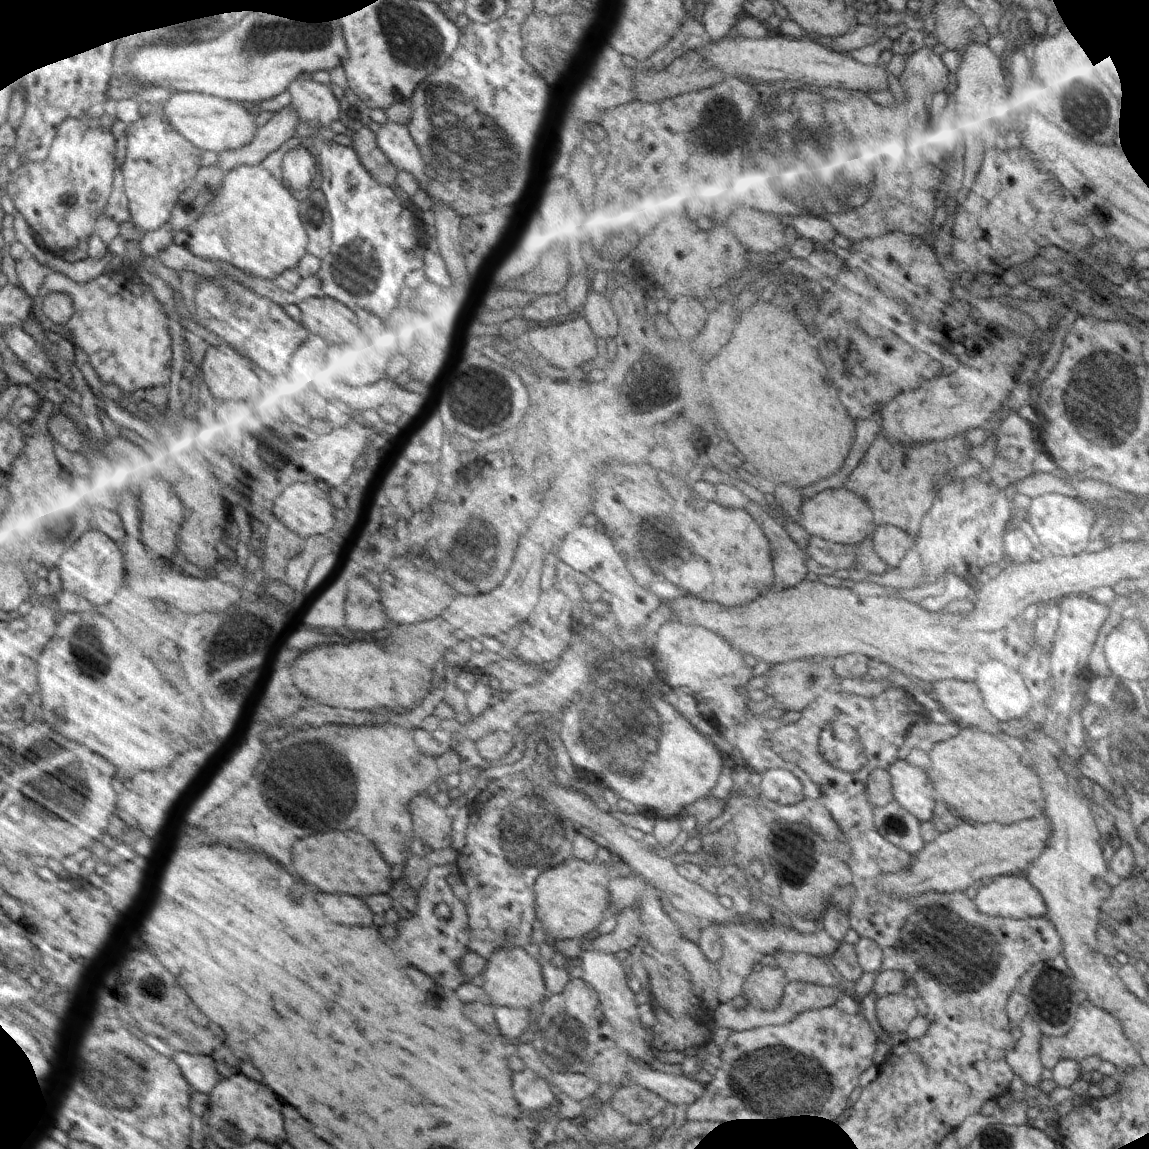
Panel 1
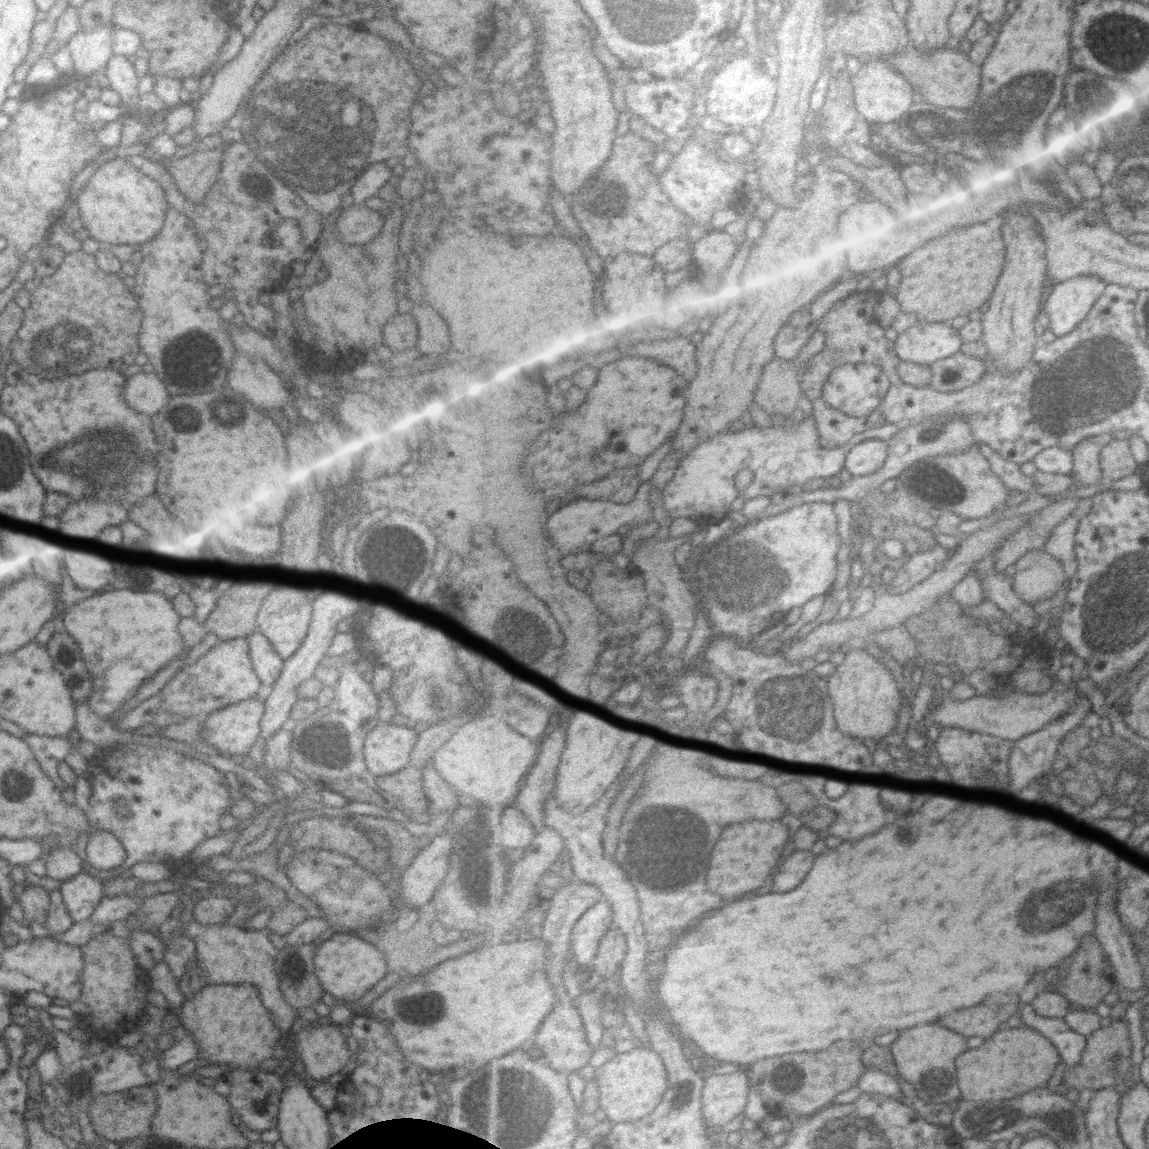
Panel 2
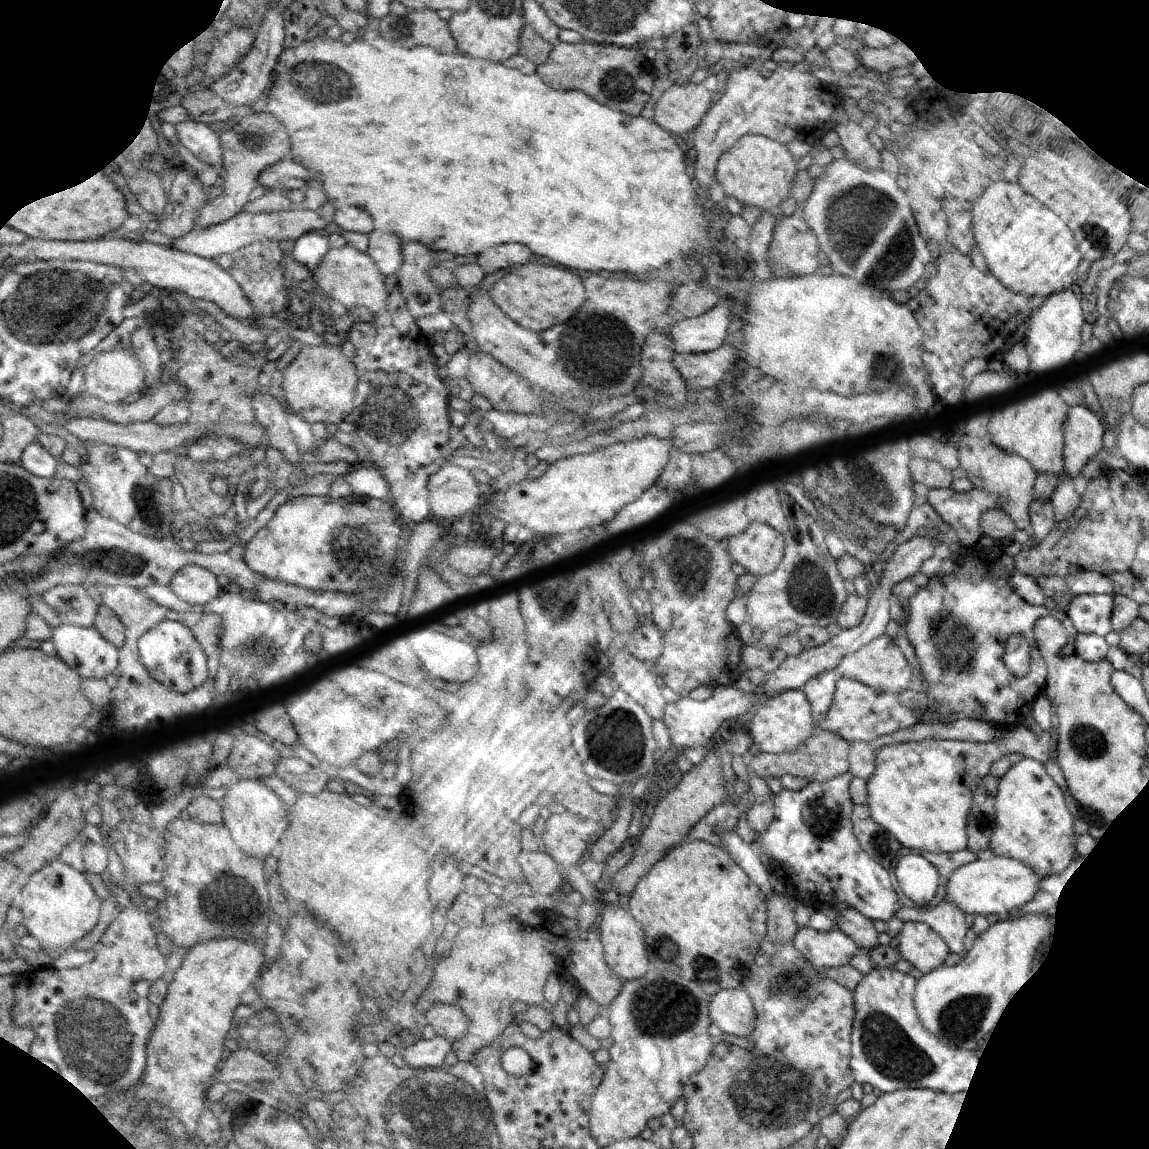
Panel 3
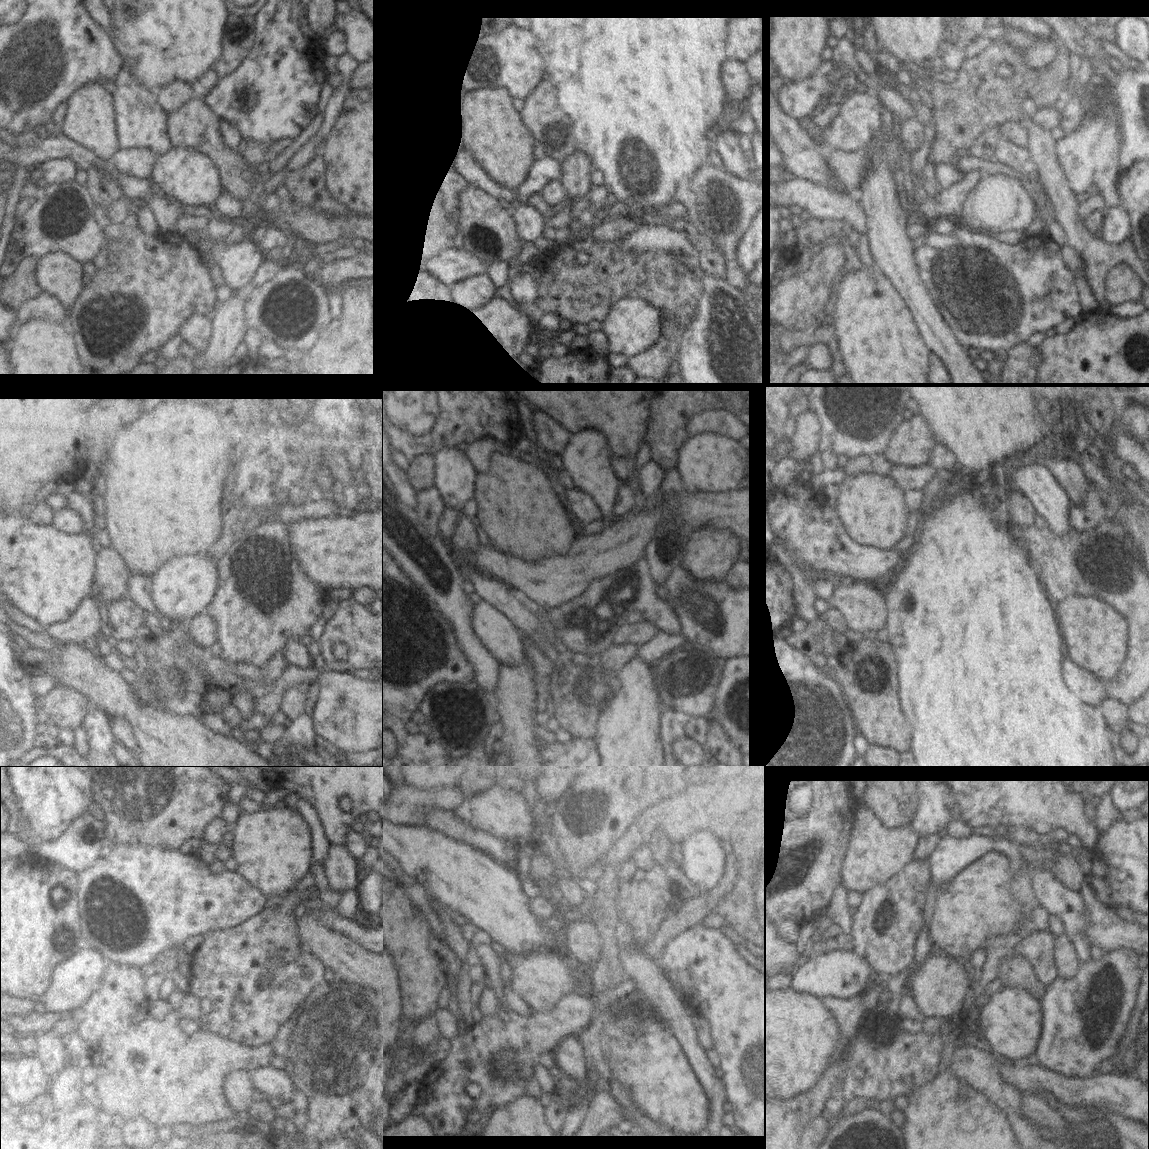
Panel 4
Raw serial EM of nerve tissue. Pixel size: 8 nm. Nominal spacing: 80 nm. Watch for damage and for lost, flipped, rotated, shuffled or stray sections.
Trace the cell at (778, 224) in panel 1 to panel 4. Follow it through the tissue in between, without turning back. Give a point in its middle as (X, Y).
(238, 1089)

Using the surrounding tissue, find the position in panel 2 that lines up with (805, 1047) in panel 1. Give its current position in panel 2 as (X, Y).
(1106, 562)

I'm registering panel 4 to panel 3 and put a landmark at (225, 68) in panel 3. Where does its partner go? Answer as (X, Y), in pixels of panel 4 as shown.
(677, 268)

